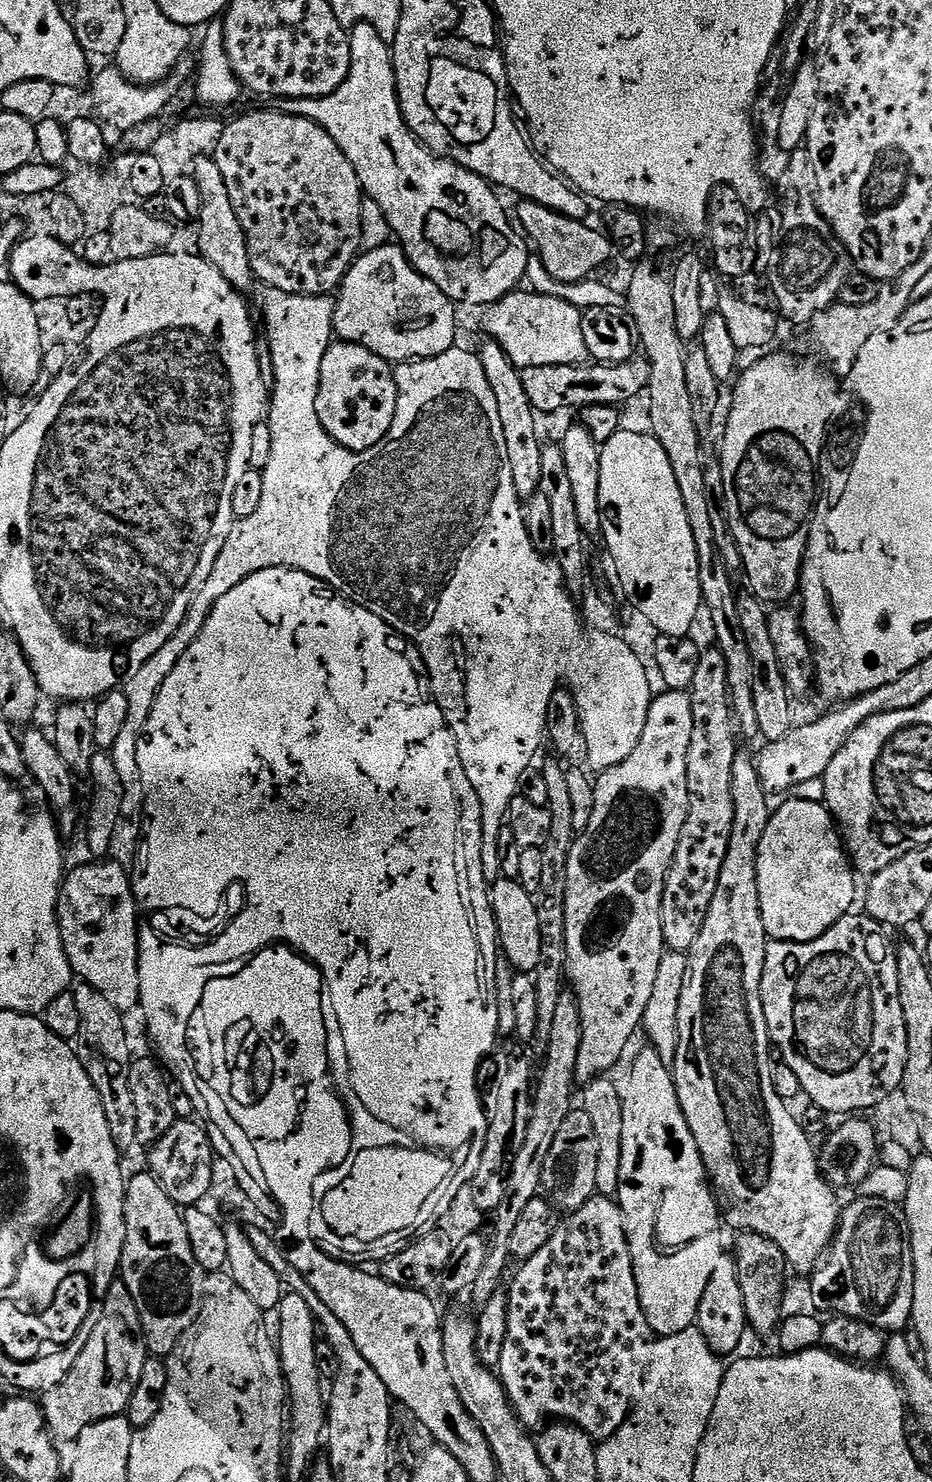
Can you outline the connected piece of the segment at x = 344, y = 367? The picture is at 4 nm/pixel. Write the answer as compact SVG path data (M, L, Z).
M337 339L326 350L322 358L316 409L324 429L343 448L361 452L385 440L392 431L399 397L393 365L364 344Z

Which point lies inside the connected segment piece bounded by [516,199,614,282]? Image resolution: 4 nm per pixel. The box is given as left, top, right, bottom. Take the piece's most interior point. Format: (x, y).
(571, 251)

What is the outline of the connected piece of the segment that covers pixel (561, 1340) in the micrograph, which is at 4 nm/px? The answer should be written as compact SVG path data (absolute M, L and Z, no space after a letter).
M597 1194L587 1200L577 1212L571 1213L570 1219L572 1221L569 1224L568 1221L561 1223L554 1238L550 1238L550 1242L546 1242L546 1246L542 1246L542 1250L538 1250L538 1254L534 1254L534 1258L525 1260L519 1265L520 1273L517 1274L516 1281L512 1284L512 1292L510 1291L508 1296L508 1333L506 1342L502 1346L498 1375L514 1406L516 1415L524 1421L525 1425L533 1426L532 1424L540 1423L543 1425L549 1418L555 1418L560 1422L575 1424L583 1428L589 1436L603 1442L609 1440L628 1421L638 1397L646 1387L648 1364L652 1361L654 1333L642 1310L642 1302L638 1298L638 1286L634 1282L632 1255L624 1229L624 1215L619 1203L615 1199Z

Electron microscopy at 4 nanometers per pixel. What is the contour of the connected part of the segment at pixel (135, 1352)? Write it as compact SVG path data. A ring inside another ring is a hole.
M117 1286L109 1290L104 1309L94 1324L95 1320L91 1325L92 1337L83 1341L68 1376L42 1396L44 1420L53 1437L60 1442L75 1442L86 1426L125 1415L142 1378L142 1370L150 1359L148 1339L144 1336L140 1315L127 1288Z

